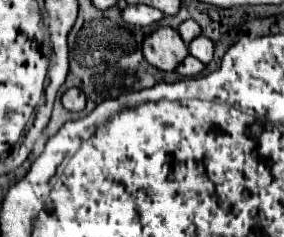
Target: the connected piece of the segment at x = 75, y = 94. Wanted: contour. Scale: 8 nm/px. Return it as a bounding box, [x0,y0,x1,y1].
[62,89,86,113]

